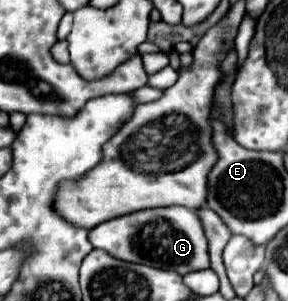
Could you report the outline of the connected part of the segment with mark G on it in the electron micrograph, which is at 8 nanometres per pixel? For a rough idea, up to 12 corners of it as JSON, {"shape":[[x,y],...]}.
{"shape":[[185,206],[149,208],[89,230],[93,248],[153,268],[211,266]]}

